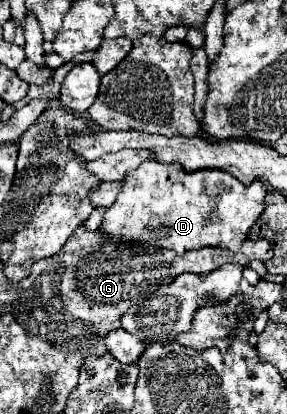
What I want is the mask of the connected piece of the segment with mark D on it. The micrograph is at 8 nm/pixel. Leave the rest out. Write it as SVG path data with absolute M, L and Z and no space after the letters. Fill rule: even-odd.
M142 162L122 178L116 202L106 208L100 230L110 240L148 242L174 250L178 256L206 246L238 252L252 224L264 212L266 188L262 182L244 186L232 174L220 170L196 170L186 174L178 164Z

